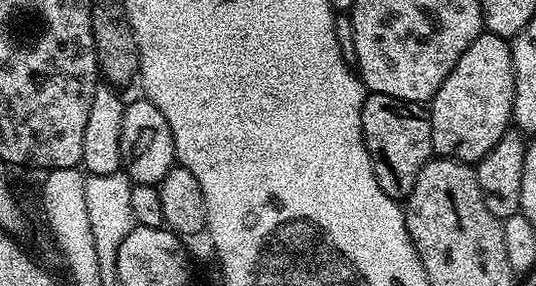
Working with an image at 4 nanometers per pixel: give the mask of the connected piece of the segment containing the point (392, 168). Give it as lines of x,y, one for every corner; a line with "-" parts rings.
365,94
362,105
362,133
364,144
370,153
370,161
374,169
374,177
378,185
382,185
382,193
397,201
407,200
408,194
414,189
414,181
418,181
418,173
433,158
432,121
429,112
419,103
407,103
398,97

